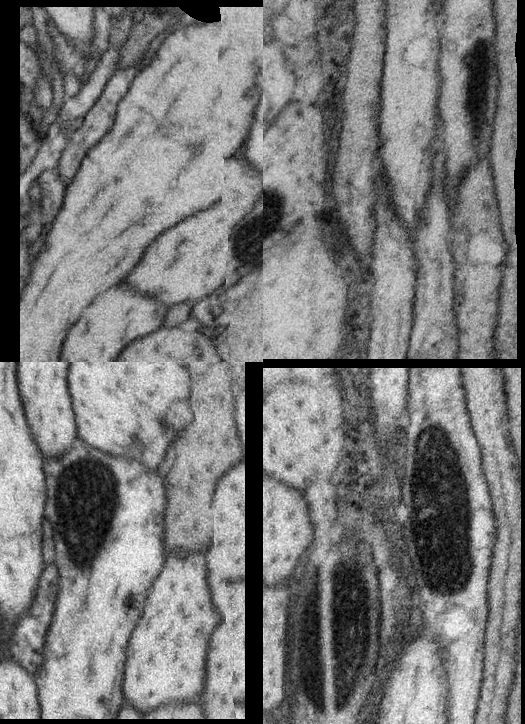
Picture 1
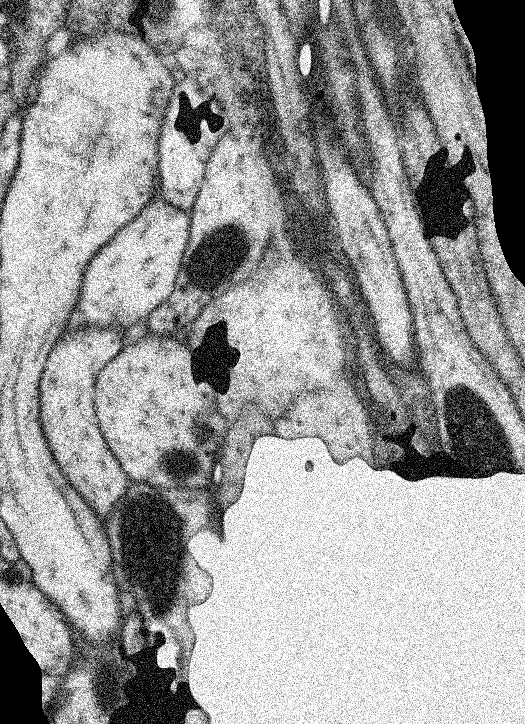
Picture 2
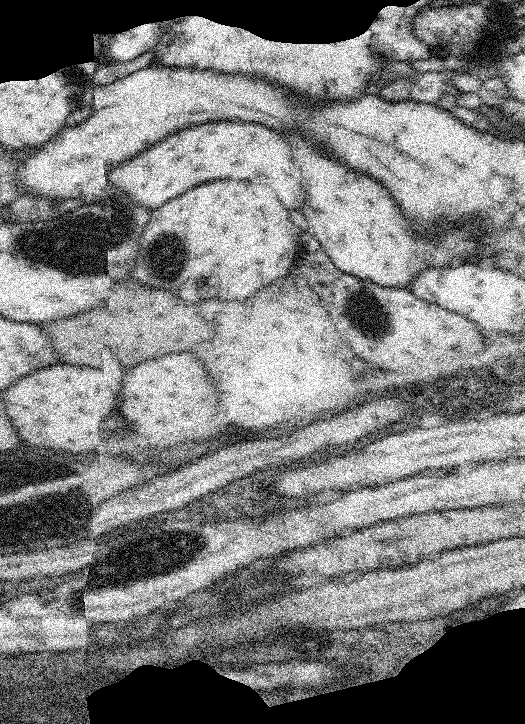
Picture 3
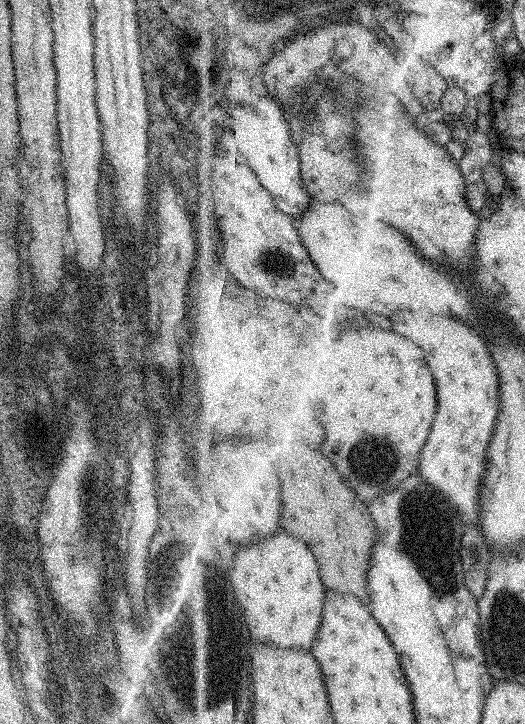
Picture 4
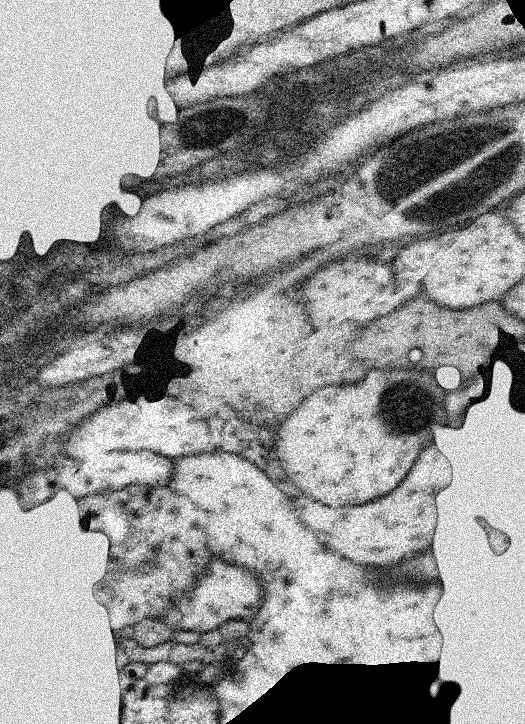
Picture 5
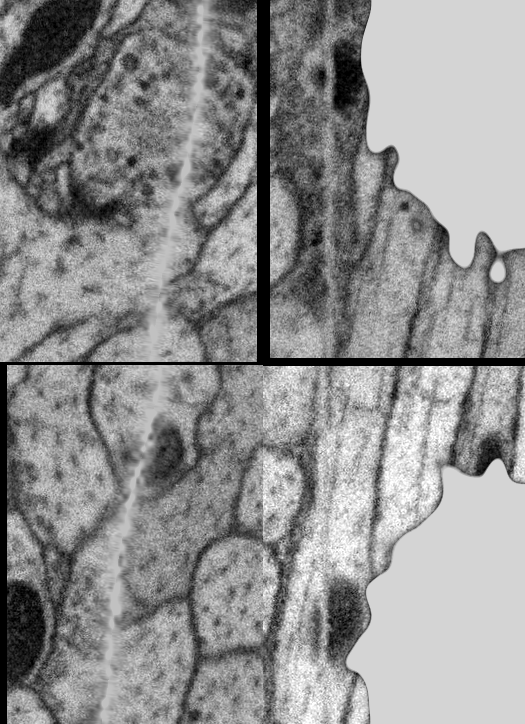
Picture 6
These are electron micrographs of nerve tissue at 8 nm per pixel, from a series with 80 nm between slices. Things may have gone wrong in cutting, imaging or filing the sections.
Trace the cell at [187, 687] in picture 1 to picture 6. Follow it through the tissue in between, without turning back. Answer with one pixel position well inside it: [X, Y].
[138, 700]

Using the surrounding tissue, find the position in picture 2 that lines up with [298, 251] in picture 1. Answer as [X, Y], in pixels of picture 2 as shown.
[278, 263]

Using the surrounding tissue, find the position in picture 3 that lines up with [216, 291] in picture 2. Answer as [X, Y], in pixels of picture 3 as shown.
[338, 311]

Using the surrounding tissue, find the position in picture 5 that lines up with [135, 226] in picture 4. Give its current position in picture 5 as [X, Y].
[86, 322]

